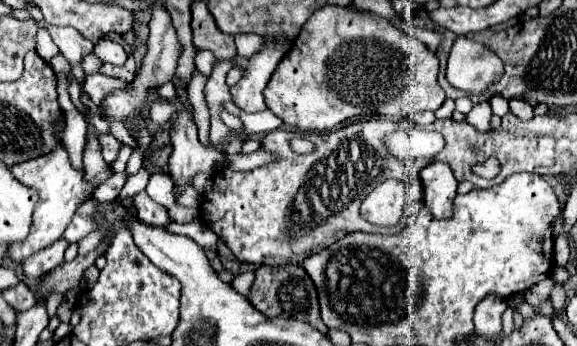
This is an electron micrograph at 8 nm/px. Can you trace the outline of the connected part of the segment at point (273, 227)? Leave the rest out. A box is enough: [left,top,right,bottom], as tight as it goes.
[202,120,408,266]

